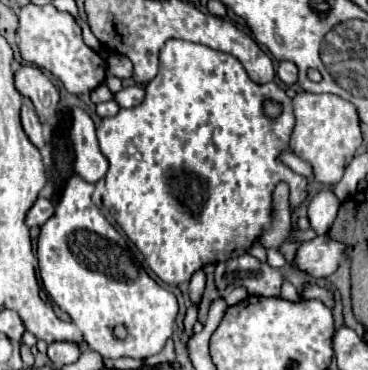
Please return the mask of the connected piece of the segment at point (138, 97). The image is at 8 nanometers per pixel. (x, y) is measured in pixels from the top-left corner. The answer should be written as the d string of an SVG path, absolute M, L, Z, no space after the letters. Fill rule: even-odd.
M124 87L120 93L114 95L114 99L120 107L136 107L140 105L140 101L144 101L144 87Z

